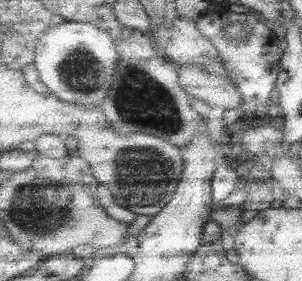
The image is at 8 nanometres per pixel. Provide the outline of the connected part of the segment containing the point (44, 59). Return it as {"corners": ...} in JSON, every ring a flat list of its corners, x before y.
{"corners":[[66,21,58,26,44,31,44,36,40,37,38,48,36,48,36,68,40,72,40,86,46,86,49,94,54,94,64,102,76,103,83,107,101,106,101,102,110,93,114,78,116,78,118,53,115,39,107,31,100,30,99,26,89,22]]}

